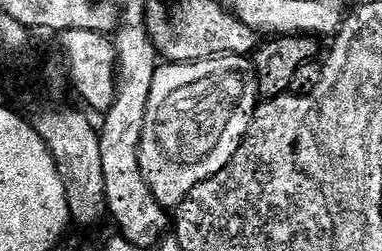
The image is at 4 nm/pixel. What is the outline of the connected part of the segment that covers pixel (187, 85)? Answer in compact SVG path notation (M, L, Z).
M224 54L221 58L207 58L201 62L157 65L142 128L140 167L154 200L158 200L160 206L179 207L199 182L213 178L230 164L256 115L259 92L253 59L243 54Z

